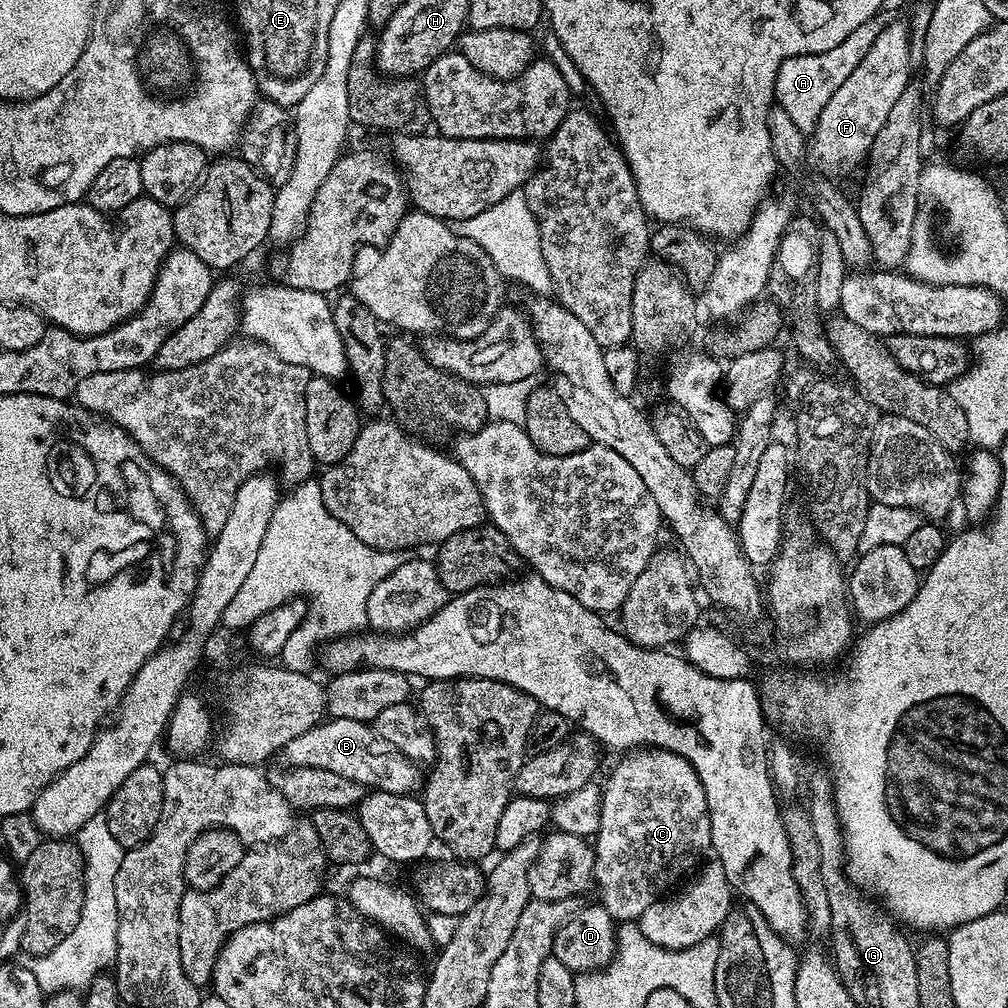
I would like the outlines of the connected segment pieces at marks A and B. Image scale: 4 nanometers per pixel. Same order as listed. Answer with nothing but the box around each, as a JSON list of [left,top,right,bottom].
[[775,18,885,134],[282,718,422,794]]

